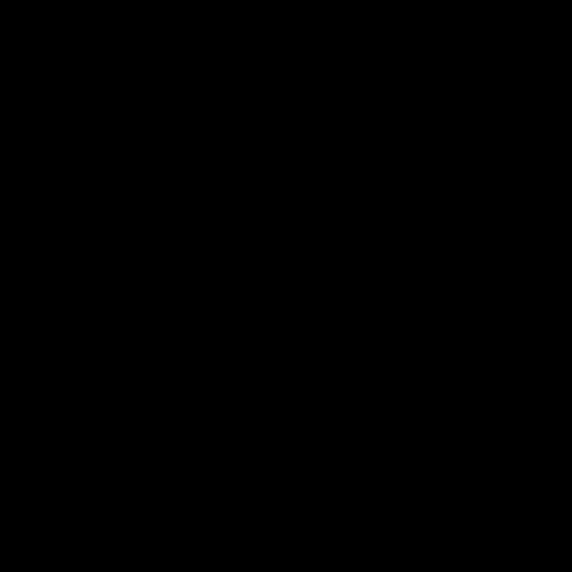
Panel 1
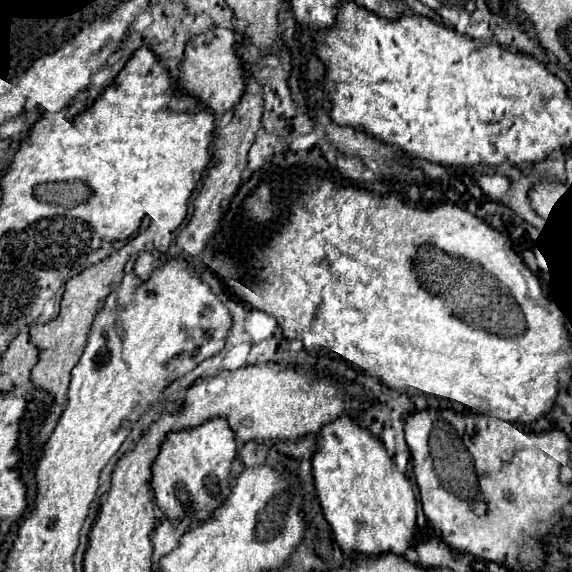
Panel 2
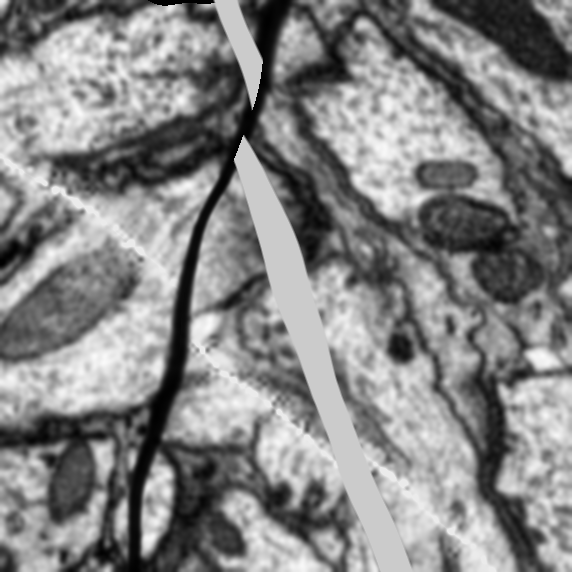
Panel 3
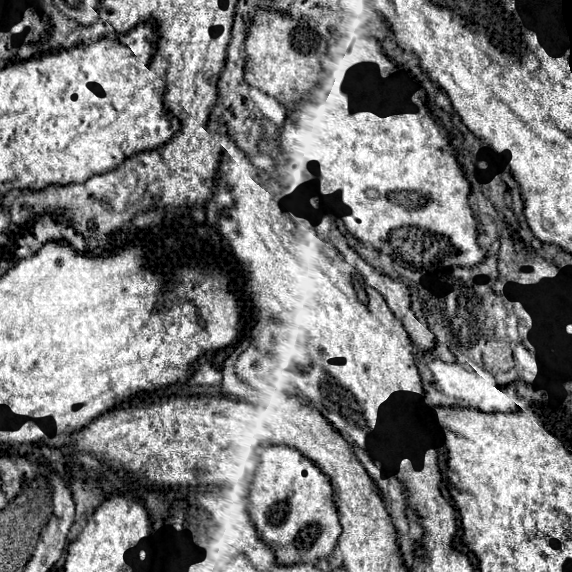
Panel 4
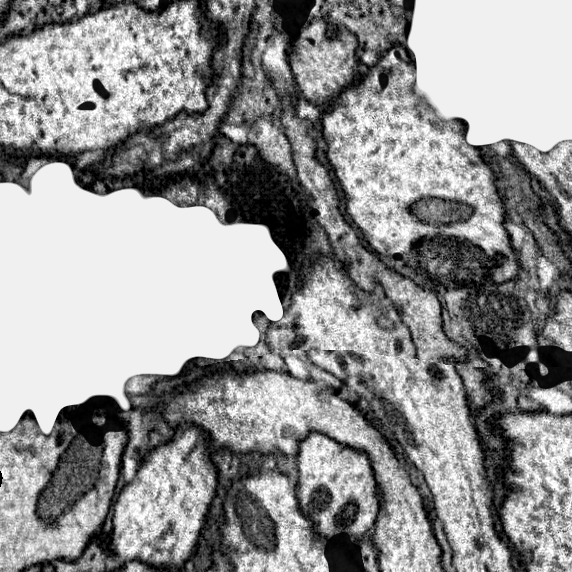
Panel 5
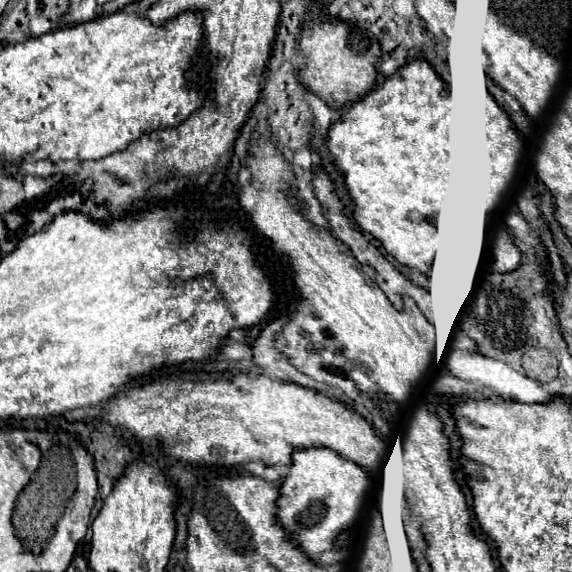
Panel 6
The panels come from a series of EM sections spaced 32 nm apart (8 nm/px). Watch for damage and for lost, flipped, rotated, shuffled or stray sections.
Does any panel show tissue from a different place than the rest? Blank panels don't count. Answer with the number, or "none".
none

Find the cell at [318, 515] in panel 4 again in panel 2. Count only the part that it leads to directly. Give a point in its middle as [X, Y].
[190, 477]

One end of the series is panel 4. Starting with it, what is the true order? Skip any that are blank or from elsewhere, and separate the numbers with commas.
4, 6, 5, 2, 3

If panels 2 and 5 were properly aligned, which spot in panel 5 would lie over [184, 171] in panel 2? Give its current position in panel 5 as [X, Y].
[352, 166]

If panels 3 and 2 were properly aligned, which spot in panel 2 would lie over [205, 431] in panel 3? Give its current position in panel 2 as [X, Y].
[274, 417]

